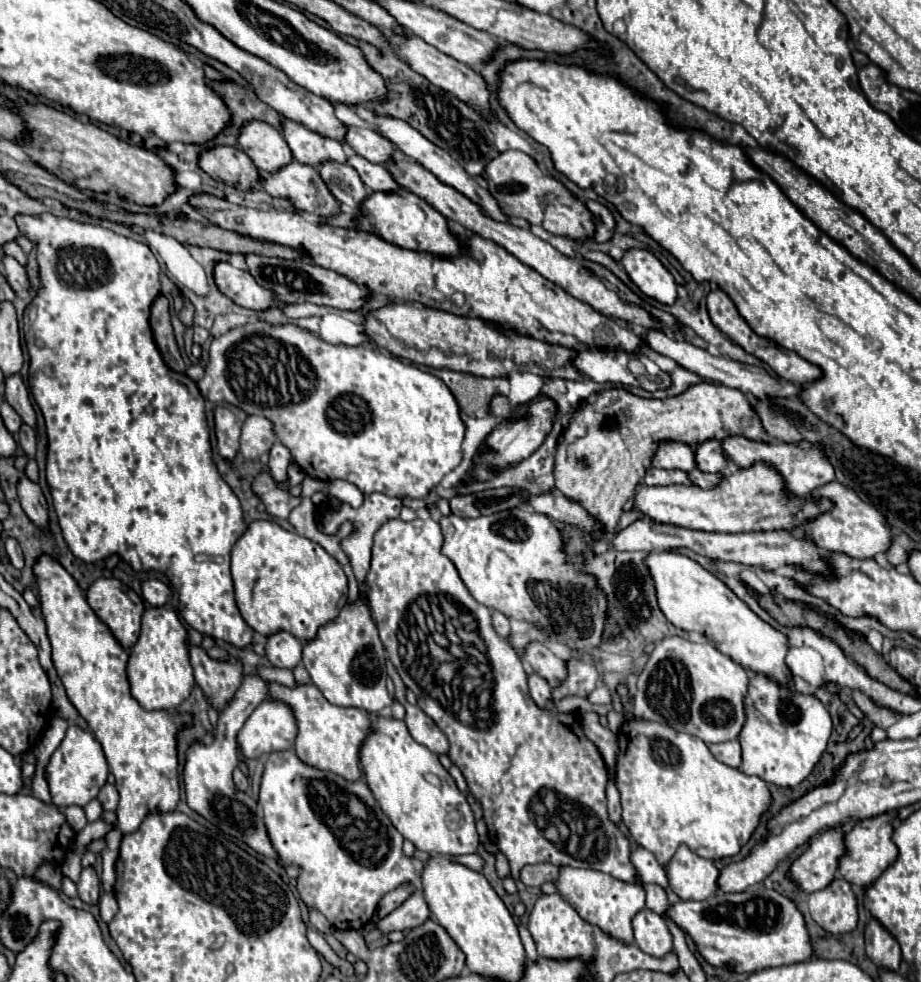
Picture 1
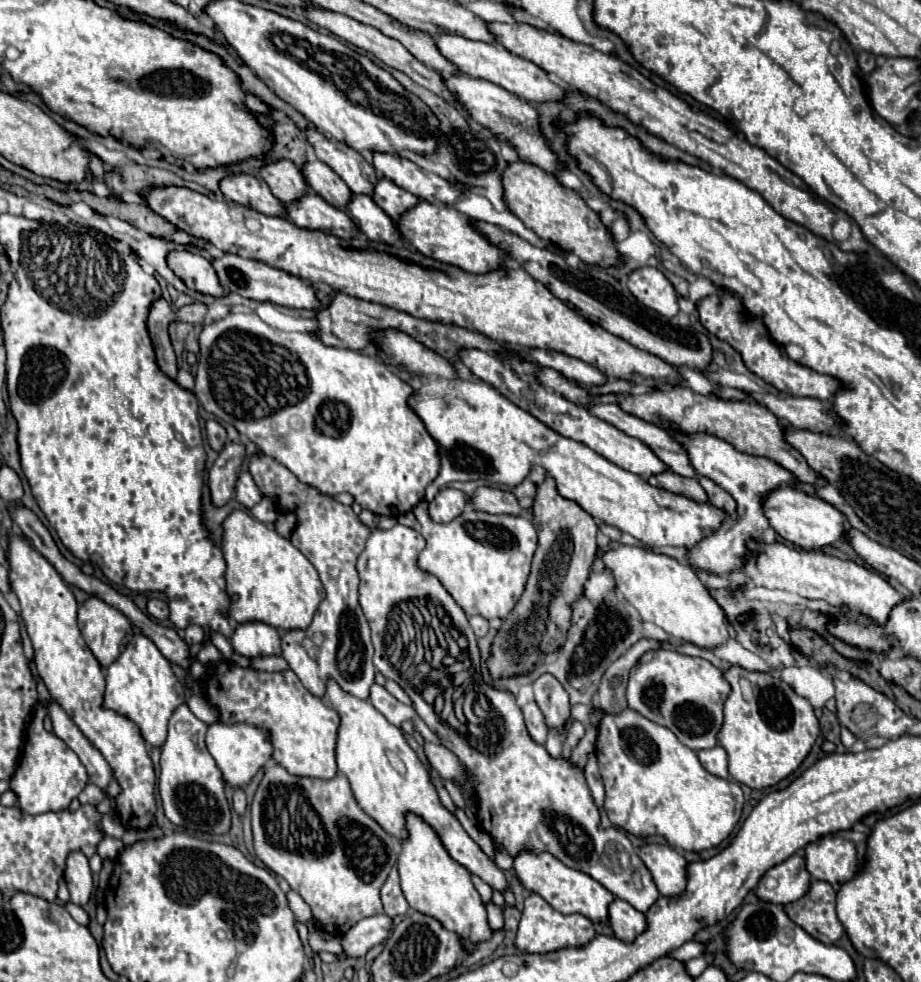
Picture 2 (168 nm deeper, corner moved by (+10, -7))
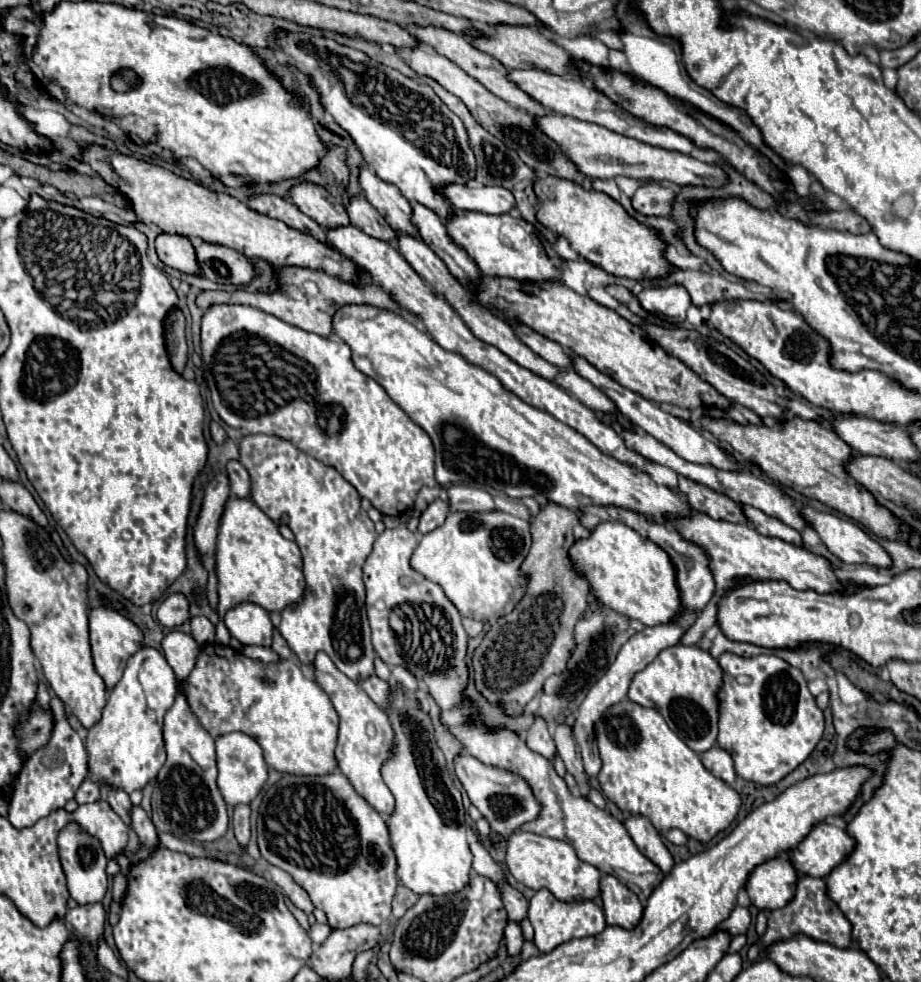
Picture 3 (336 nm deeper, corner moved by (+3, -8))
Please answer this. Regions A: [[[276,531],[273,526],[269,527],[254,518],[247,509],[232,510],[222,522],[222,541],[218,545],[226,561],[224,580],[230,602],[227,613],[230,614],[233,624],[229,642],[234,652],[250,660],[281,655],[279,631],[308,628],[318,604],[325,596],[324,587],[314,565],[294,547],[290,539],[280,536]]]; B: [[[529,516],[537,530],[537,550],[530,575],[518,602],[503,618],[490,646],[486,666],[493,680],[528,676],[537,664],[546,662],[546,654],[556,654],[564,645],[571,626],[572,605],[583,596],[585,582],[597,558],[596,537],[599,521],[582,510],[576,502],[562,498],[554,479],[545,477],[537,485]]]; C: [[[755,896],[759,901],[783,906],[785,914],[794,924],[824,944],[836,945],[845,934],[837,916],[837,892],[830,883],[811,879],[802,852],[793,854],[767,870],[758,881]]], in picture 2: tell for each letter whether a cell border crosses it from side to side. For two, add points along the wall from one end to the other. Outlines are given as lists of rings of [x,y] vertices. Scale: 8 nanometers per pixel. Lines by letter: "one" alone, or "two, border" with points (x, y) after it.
A: two, border (233, 624), (253, 620), (264, 621), (278, 631)
B: one
C: two, border (811, 879), (807, 889), (798, 899), (782, 905)

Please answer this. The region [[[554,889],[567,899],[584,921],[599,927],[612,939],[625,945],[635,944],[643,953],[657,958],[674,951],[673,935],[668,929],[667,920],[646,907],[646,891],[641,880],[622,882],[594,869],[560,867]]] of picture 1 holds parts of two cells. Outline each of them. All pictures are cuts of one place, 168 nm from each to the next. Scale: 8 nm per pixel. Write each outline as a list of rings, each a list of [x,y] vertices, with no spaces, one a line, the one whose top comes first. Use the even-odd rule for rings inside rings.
[[[560,867],[558,882],[554,889],[567,899],[584,921],[599,927],[606,935],[625,945],[635,944],[632,921],[639,911],[647,908],[646,891],[641,880],[622,882],[612,875],[594,869]]]
[[[642,909],[632,921],[634,942],[638,949],[652,957],[663,958],[674,951],[673,935],[667,920],[651,909]]]

